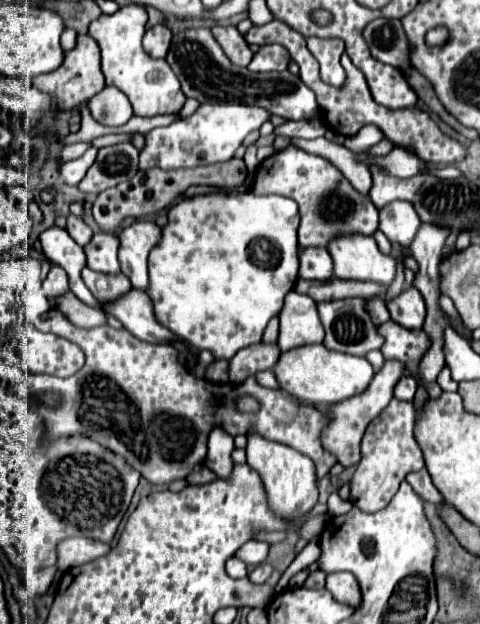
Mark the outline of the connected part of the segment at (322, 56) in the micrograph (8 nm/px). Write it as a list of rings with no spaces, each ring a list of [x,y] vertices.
[[[310,37],[308,49],[320,63],[320,79],[324,83],[340,89],[346,83],[346,71],[340,65],[340,55],[344,53],[344,41]]]

